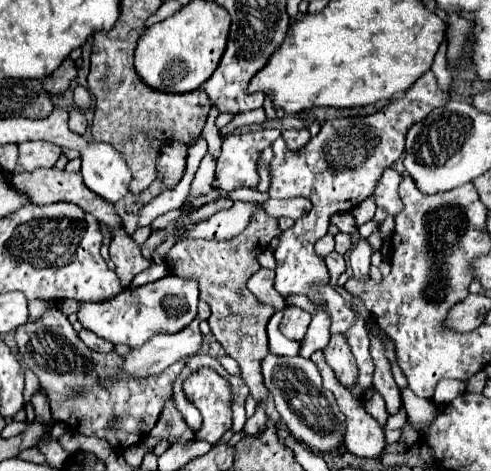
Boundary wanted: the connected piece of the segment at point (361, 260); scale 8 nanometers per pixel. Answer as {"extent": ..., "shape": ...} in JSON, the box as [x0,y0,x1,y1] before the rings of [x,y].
{"extent":[348,222,374,276],"shape":[[[366,222],[358,228],[358,242],[354,244],[354,248],[350,250],[348,254],[348,260],[350,260],[350,266],[354,270],[354,276],[368,276],[368,268],[370,268],[370,256],[372,256],[372,250],[370,250],[370,244],[368,244],[368,236],[372,234],[374,230],[374,222]]]}

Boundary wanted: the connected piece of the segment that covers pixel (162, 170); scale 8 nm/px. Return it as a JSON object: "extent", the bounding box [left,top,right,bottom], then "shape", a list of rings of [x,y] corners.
{"extent":[156,140,188,190],"shape":[[[172,140],[160,148],[160,156],[156,160],[156,172],[166,190],[174,190],[180,178],[184,176],[186,154],[188,154],[186,144],[180,144],[178,140]]]}

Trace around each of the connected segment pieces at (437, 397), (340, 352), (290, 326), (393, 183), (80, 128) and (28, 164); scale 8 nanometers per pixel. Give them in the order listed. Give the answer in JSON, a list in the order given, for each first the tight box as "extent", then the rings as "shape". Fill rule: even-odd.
[{"extent":[433,379,466,404],"shape":[[[443,379],[435,388],[433,401],[436,404],[445,404],[451,402],[456,396],[466,391],[466,384],[460,380]]]},{"extent":[324,334,358,390],"shape":[[[332,334],[330,344],[324,348],[324,356],[326,356],[326,362],[332,366],[340,384],[350,390],[358,380],[358,368],[356,368],[356,360],[346,344],[344,334]]]},{"extent":[280,306,310,340],"shape":[[[286,306],[284,308],[284,318],[280,324],[280,330],[286,338],[290,340],[302,340],[306,336],[306,328],[310,324],[310,314],[298,306]]]},{"extent":[372,168,402,216],"shape":[[[386,168],[382,172],[382,178],[380,178],[376,190],[372,192],[372,198],[374,198],[376,206],[386,210],[390,216],[396,216],[398,208],[402,208],[402,202],[398,202],[398,184],[400,184],[400,180],[402,180],[402,176],[396,170]]]},{"extent":[68,110,88,136],"shape":[[[72,110],[70,112],[70,120],[68,120],[68,128],[74,132],[74,134],[80,134],[80,136],[84,136],[86,134],[86,128],[88,128],[88,124],[86,124],[86,118],[84,118],[84,112],[82,110]]]},{"extent":[18,142,62,172],"shape":[[[26,142],[18,146],[18,166],[24,172],[34,172],[38,168],[54,168],[60,158],[62,148],[46,142]]]}]

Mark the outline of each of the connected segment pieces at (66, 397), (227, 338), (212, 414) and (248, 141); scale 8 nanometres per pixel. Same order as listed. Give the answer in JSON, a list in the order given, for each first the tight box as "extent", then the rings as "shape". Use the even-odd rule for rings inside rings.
[{"extent":[16,308,184,452],"shape":[[[50,308],[36,322],[22,324],[16,330],[16,342],[22,368],[30,368],[48,394],[52,418],[56,422],[68,424],[68,428],[78,434],[106,438],[108,444],[118,452],[142,442],[148,436],[148,432],[158,422],[164,404],[172,396],[174,378],[184,368],[184,360],[178,360],[156,376],[126,376],[118,370],[120,356],[112,352],[90,352],[90,348],[86,348],[86,344],[78,340],[76,330],[58,308]],[[72,390],[76,390],[78,394],[72,396]],[[112,418],[116,418],[114,426],[110,424]]]},{"extent":[166,211,280,404],"shape":[[[264,211],[256,212],[246,229],[230,240],[185,239],[174,244],[166,256],[166,264],[176,276],[186,276],[198,280],[200,300],[208,302],[212,316],[208,318],[214,338],[222,344],[228,356],[232,356],[240,366],[240,378],[250,390],[250,396],[256,404],[264,404],[268,390],[262,378],[262,360],[268,354],[268,336],[266,326],[274,314],[274,308],[256,300],[256,296],[246,288],[248,278],[258,272],[256,256],[268,248],[268,244],[280,236],[278,220]],[[242,312],[250,312],[250,320],[238,320]]]},{"extent":[182,368,230,444],"shape":[[[200,368],[192,372],[182,382],[184,396],[200,410],[202,426],[196,430],[196,440],[206,440],[216,444],[224,432],[230,430],[230,388],[224,378],[220,378],[210,368]]]},{"extent":[212,130,280,190],"shape":[[[260,130],[250,134],[232,134],[222,142],[222,154],[216,166],[212,188],[236,190],[236,188],[256,188],[258,184],[258,152],[268,148],[280,130]]]}]

